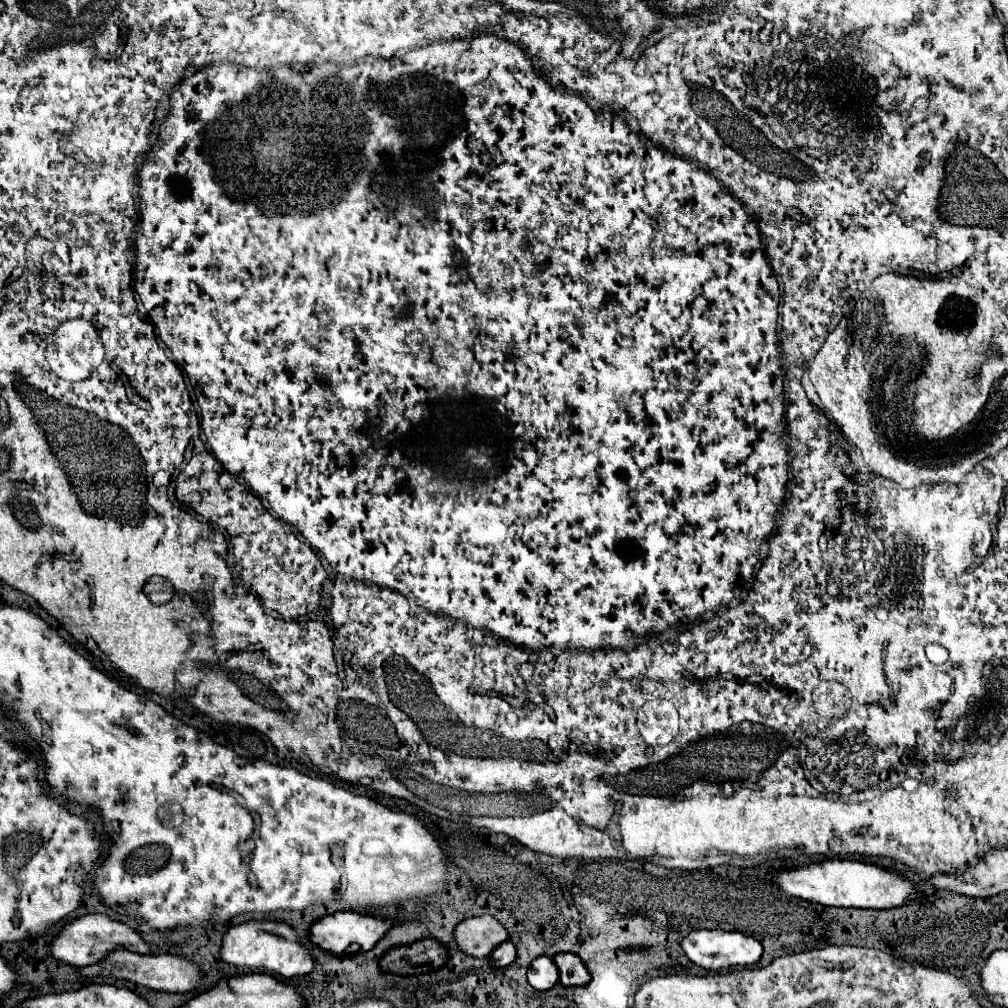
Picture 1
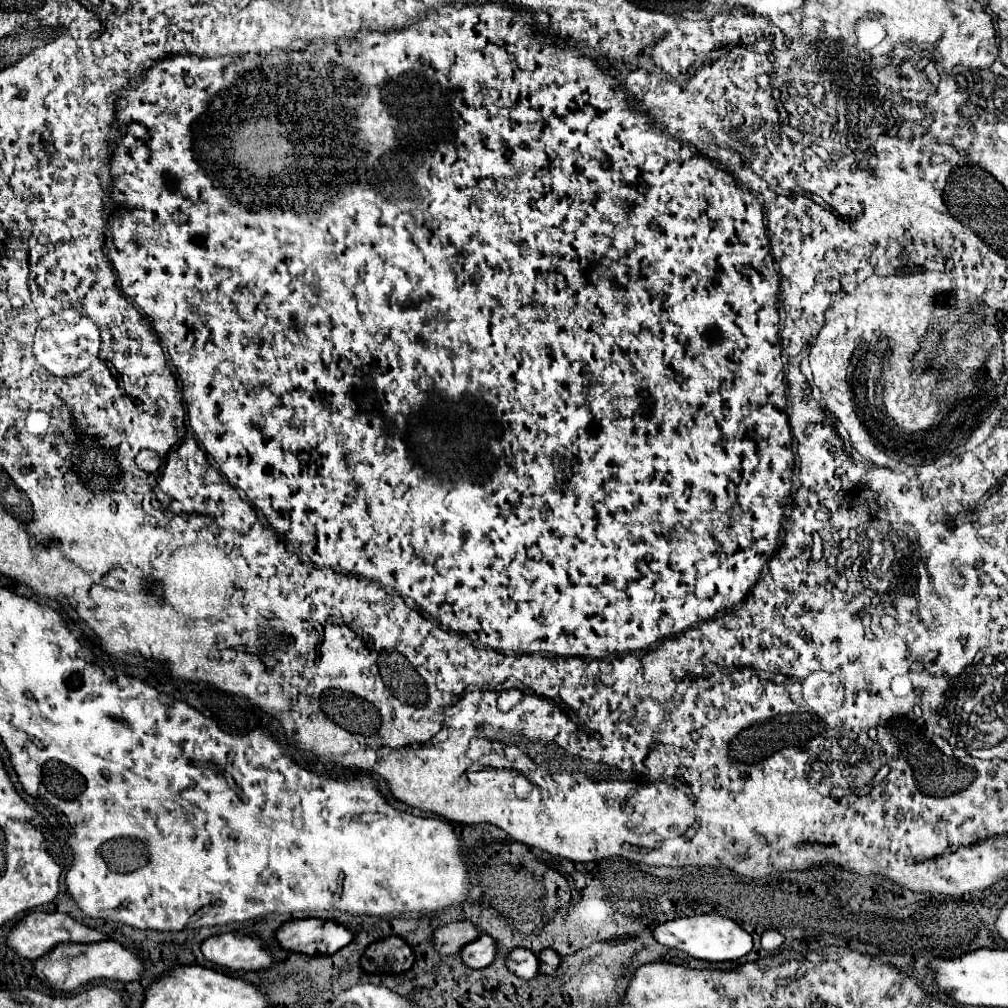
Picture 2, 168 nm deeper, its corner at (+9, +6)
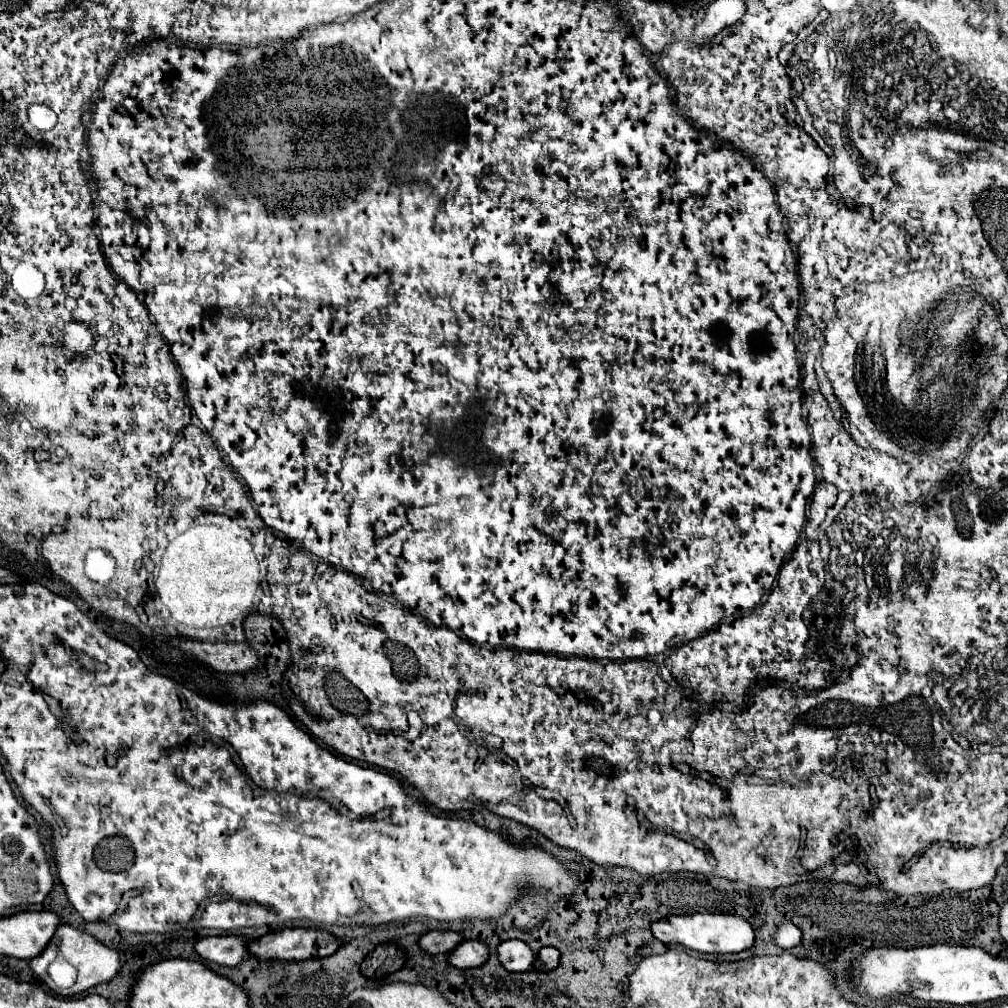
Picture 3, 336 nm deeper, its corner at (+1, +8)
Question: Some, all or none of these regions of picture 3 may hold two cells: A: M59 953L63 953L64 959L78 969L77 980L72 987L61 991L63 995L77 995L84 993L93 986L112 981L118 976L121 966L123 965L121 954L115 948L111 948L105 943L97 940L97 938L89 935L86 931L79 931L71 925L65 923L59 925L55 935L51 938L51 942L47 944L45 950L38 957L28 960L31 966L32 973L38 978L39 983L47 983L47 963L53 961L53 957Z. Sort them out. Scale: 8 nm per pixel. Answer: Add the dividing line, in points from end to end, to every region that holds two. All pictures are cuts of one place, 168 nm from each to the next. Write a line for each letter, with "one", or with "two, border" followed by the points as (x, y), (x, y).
A: one

